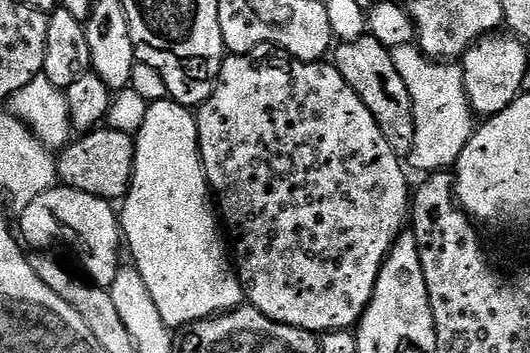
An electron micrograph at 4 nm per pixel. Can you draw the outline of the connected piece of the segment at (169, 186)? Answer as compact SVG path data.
M170 97L149 103L147 116L143 116L143 124L135 135L135 141L137 151L133 182L123 199L125 207L120 207L119 221L128 257L129 254L133 257L130 258L132 265L137 267L139 276L143 276L143 284L147 284L148 301L153 304L152 309L163 316L165 325L170 328L188 328L194 322L236 310L246 301L245 290L237 279L223 237L223 226L211 197L209 181L205 179L194 111L188 106L179 105Z

